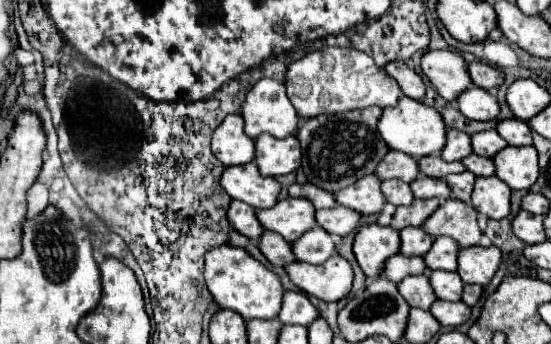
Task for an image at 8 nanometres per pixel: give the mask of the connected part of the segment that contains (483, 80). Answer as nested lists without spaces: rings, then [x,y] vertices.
[[[471,62],[469,64],[469,76],[471,76],[475,86],[485,88],[485,90],[489,90],[493,86],[501,86],[505,80],[501,70],[493,68],[489,64],[483,64],[483,62]]]

